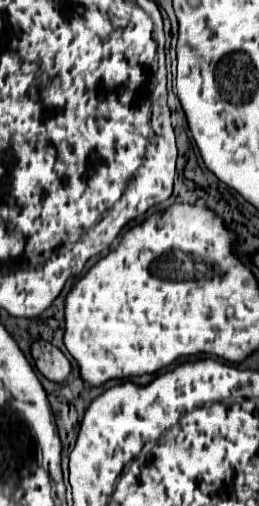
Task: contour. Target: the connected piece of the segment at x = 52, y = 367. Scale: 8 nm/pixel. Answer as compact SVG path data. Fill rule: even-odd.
M38 340L32 344L32 356L40 374L52 382L66 382L72 376L70 360L50 342Z

